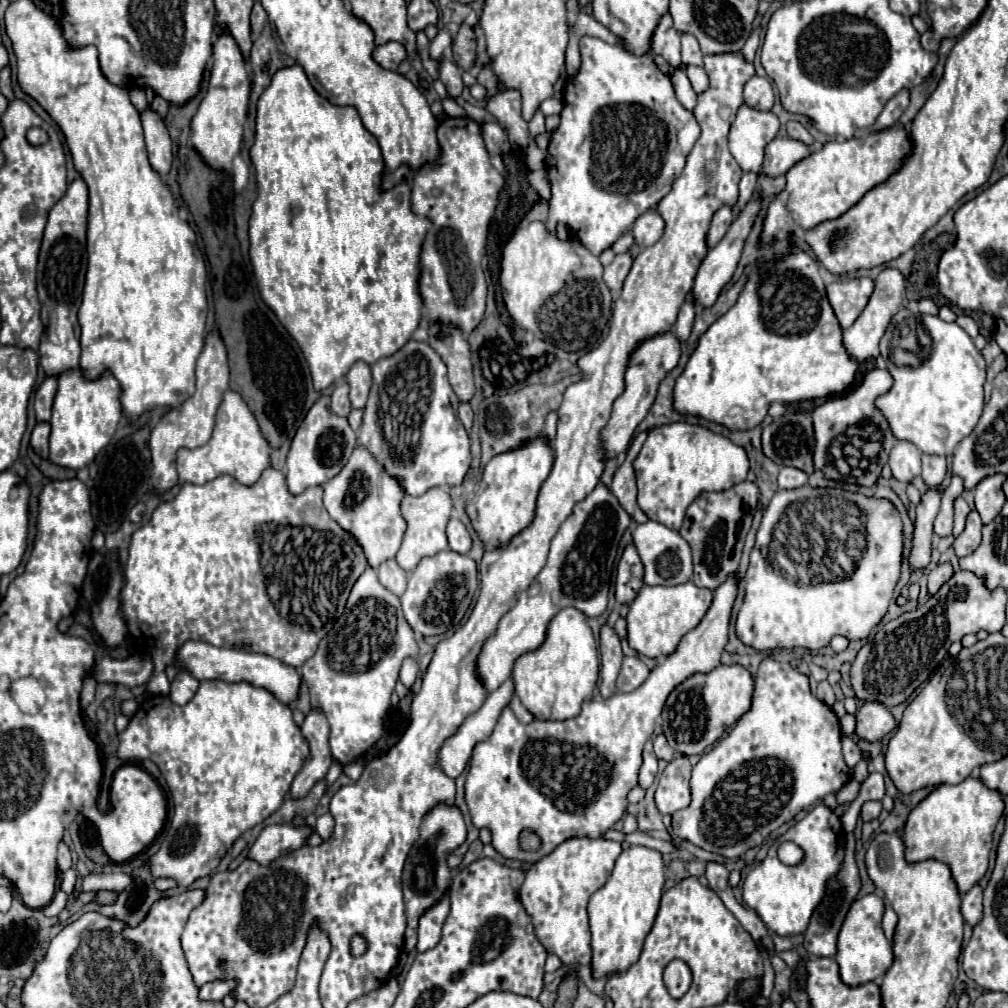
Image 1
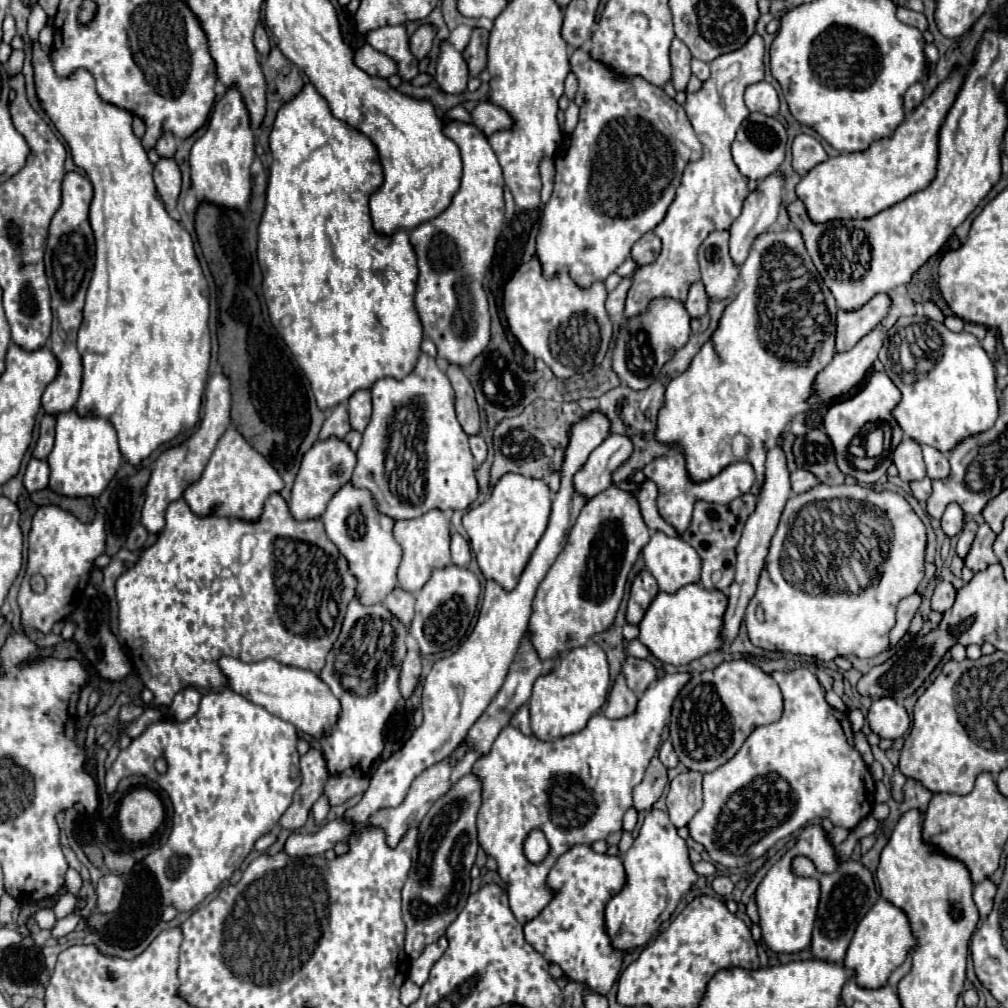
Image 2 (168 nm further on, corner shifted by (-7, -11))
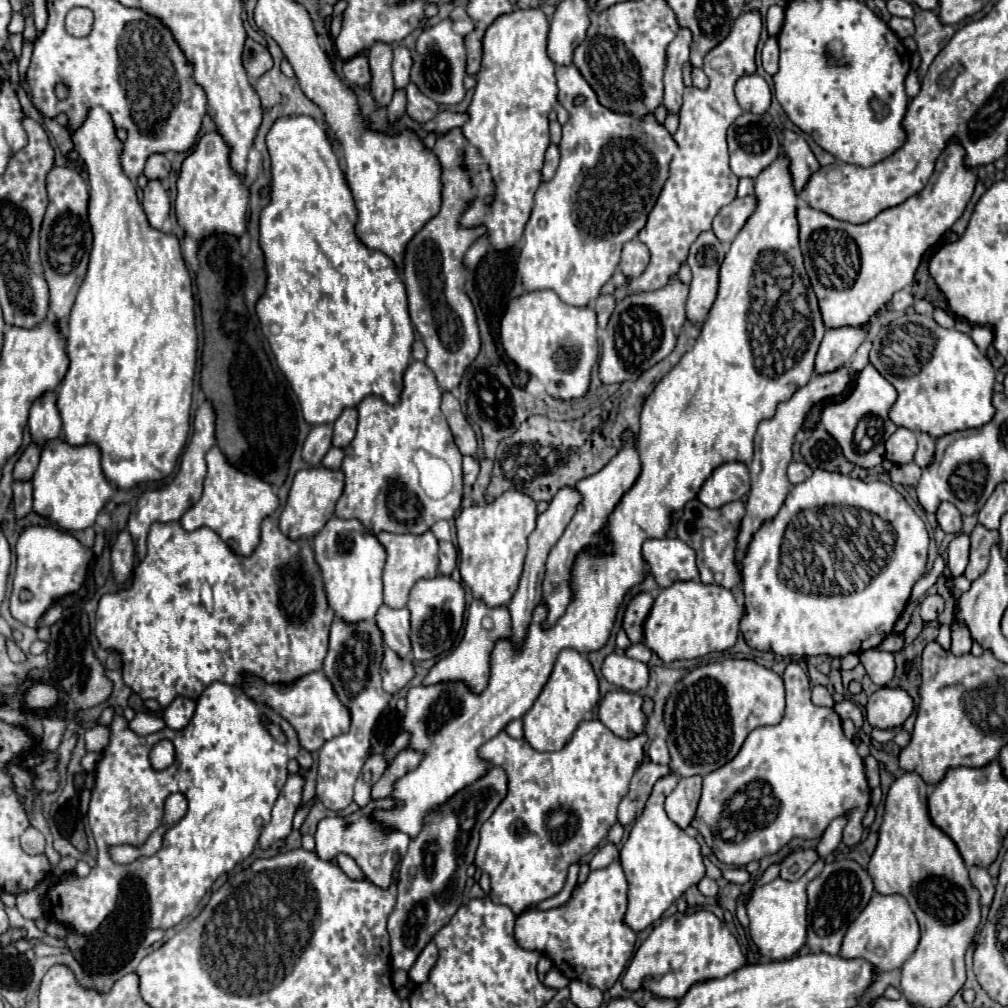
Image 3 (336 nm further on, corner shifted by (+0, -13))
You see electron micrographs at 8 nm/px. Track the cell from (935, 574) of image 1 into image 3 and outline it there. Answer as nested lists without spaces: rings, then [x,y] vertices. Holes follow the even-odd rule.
[[[928,594],[920,602],[920,616],[924,622],[932,622],[938,618],[938,614],[944,610],[944,600],[940,594]]]

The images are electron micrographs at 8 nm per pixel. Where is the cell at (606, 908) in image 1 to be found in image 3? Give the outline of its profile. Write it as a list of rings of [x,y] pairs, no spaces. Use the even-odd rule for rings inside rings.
[[[668,774],[656,782],[642,814],[636,818],[634,828],[620,850],[620,862],[628,880],[628,910],[624,914],[624,924],[634,932],[642,932],[654,924],[674,900],[704,878],[700,844],[686,836],[664,812],[664,798],[674,790],[676,782],[676,774]]]

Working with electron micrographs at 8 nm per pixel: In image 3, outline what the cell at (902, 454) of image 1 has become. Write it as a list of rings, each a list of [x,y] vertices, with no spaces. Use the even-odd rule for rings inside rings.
[[[898,428],[888,440],[886,440],[886,458],[894,464],[908,464],[914,460],[916,454],[916,434]]]

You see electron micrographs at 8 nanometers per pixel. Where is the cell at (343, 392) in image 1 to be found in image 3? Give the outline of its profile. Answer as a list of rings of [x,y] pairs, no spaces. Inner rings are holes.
[[[318,424],[310,430],[310,434],[304,442],[302,458],[308,466],[318,466],[330,448],[332,448],[332,426]]]

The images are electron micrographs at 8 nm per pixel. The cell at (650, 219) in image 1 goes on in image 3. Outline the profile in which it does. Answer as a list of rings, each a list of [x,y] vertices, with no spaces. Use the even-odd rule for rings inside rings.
[[[638,238],[630,240],[624,244],[622,248],[622,260],[620,260],[620,270],[626,274],[626,278],[634,278],[640,276],[644,272],[644,268],[648,266],[648,246],[644,242],[640,242]]]

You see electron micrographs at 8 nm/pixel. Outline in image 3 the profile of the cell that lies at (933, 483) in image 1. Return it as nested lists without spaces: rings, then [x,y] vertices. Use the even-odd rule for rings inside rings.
[[[918,434],[918,450],[916,450],[916,456],[914,456],[914,462],[920,466],[920,468],[926,468],[934,462],[934,452],[936,452],[936,442],[928,436],[928,434]]]

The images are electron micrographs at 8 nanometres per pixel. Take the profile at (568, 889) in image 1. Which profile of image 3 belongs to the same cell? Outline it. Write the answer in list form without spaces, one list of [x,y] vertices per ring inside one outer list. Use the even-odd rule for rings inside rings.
[[[614,860],[610,866],[600,870],[590,870],[586,882],[576,884],[572,896],[566,904],[552,908],[552,910],[528,910],[518,916],[516,920],[516,940],[524,950],[536,950],[552,960],[554,968],[560,970],[568,980],[582,980],[602,992],[610,990],[612,984],[620,978],[622,970],[626,968],[628,960],[634,954],[636,934],[622,922],[626,910],[626,878],[620,866],[620,860]]]

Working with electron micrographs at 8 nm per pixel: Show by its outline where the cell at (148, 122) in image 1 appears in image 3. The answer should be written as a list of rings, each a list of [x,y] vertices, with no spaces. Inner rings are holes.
[[[148,180],[146,188],[144,188],[142,206],[148,216],[150,226],[162,228],[162,222],[170,214],[170,198],[168,198],[166,188],[162,186],[162,180]]]

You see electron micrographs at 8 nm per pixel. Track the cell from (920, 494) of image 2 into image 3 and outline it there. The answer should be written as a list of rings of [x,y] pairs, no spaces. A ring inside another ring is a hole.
[[[910,462],[908,466],[894,466],[890,470],[890,478],[894,484],[902,484],[902,486],[912,486],[916,488],[918,482],[920,482],[920,476],[922,476],[922,470]]]

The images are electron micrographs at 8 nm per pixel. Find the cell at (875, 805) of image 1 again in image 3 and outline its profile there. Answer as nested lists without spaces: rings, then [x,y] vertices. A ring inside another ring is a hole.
[[[800,850],[796,854],[790,854],[780,868],[780,876],[784,880],[798,880],[816,860],[818,860],[818,852],[814,850]]]

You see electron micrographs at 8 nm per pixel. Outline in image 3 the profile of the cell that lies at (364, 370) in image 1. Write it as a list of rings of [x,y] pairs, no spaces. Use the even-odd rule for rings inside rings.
[[[346,408],[334,422],[334,440],[332,440],[334,446],[346,448],[356,434],[356,426],[358,426],[358,410]]]

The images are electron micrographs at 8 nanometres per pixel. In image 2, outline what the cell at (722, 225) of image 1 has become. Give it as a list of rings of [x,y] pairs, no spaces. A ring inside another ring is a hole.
[[[711,232],[699,246],[701,282],[709,300],[733,296],[739,268],[729,256],[729,232]]]

